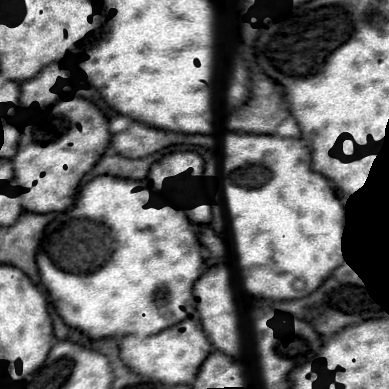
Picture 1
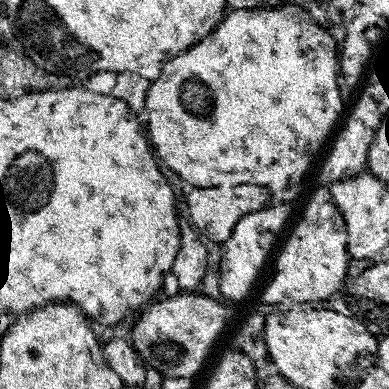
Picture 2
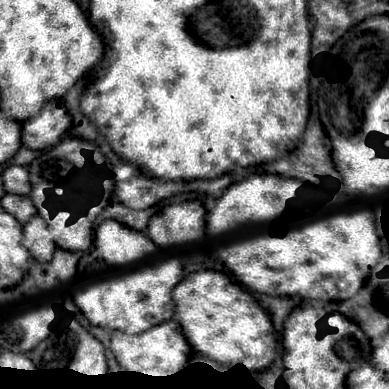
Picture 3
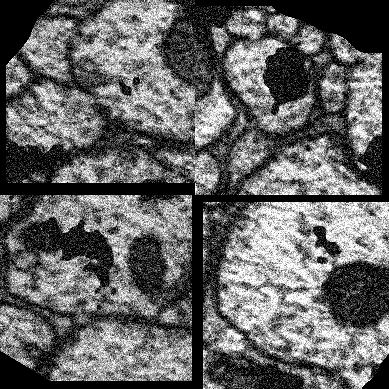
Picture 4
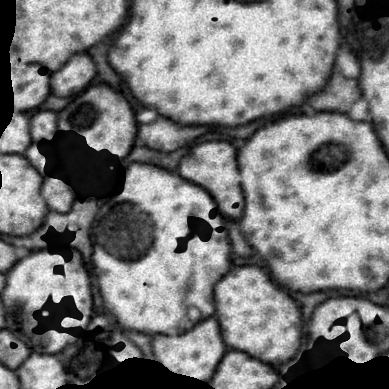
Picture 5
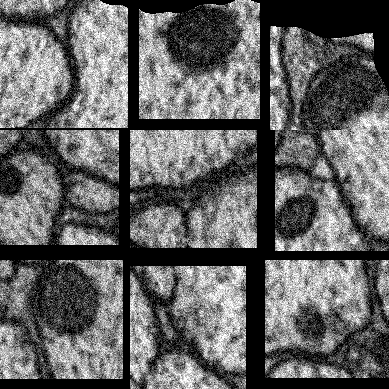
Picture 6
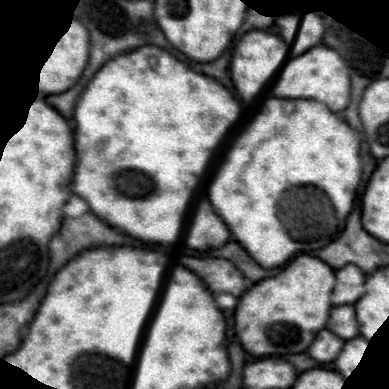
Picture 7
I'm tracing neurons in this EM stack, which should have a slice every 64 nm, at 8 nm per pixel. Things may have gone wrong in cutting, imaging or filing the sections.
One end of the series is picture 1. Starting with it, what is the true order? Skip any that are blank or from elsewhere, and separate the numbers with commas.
1, 3, 7, 5, 2, 6, 4

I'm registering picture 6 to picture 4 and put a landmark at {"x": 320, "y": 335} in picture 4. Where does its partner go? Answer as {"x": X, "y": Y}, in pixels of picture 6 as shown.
{"x": 255, "y": 45}

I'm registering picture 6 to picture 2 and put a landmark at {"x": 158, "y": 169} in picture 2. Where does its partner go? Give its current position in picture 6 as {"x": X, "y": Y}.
{"x": 197, "y": 180}

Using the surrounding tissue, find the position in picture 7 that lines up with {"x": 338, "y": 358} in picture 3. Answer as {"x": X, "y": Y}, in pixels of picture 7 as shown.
{"x": 191, "y": 2}

